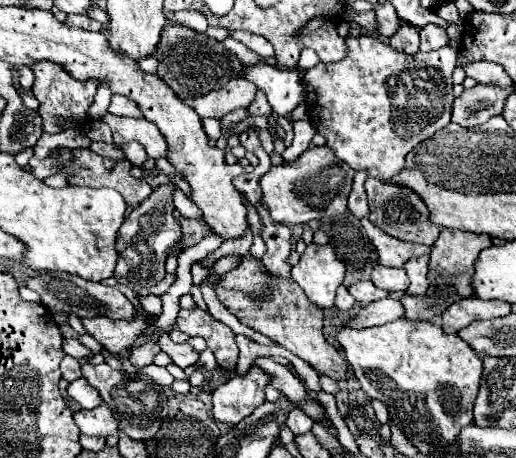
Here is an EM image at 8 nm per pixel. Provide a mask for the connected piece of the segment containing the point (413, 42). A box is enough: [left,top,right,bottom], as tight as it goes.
[389,24,419,54]

